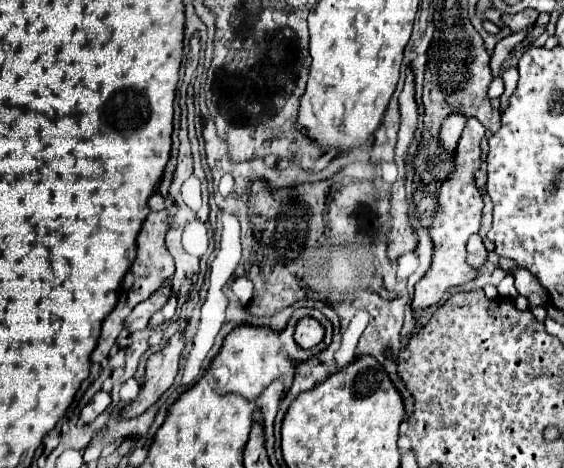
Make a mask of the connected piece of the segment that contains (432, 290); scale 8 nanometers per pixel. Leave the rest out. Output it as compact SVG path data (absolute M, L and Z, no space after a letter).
M470 118L462 130L462 138L458 142L454 176L452 180L442 184L440 194L438 194L440 206L434 212L434 220L430 224L430 238L434 244L432 264L428 272L422 276L422 280L414 286L414 298L412 298L414 310L424 310L428 306L438 304L438 300L448 288L460 286L476 276L476 270L468 268L466 264L466 242L474 232L478 232L480 218L482 218L482 196L474 184L474 172L480 168L480 142L484 138L484 132L486 130L478 130L476 118Z

